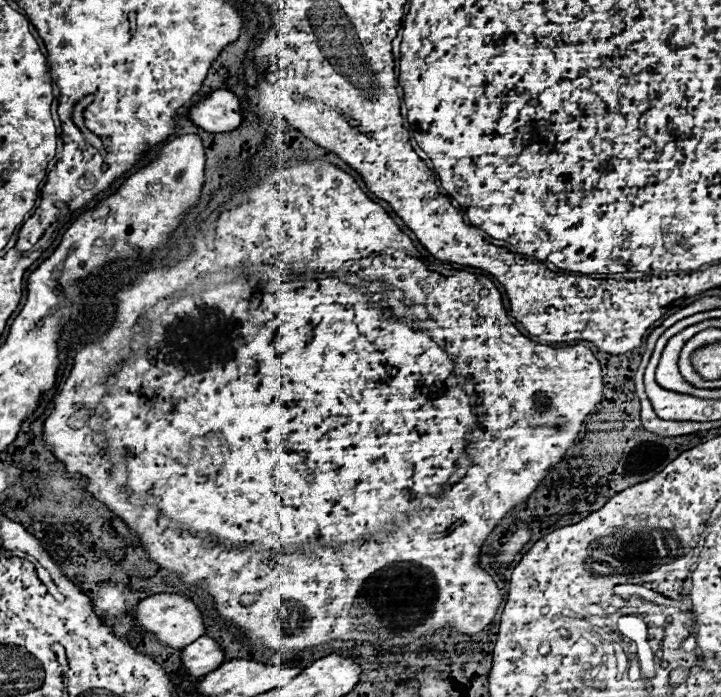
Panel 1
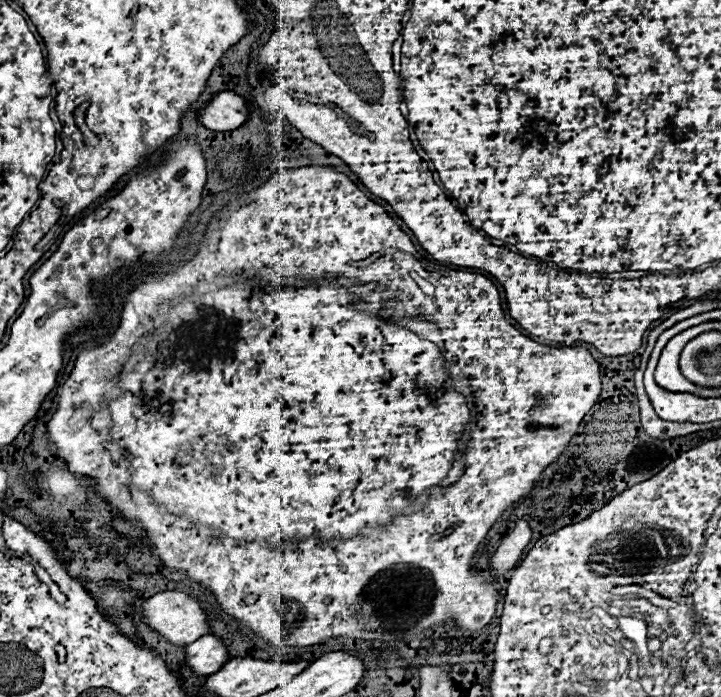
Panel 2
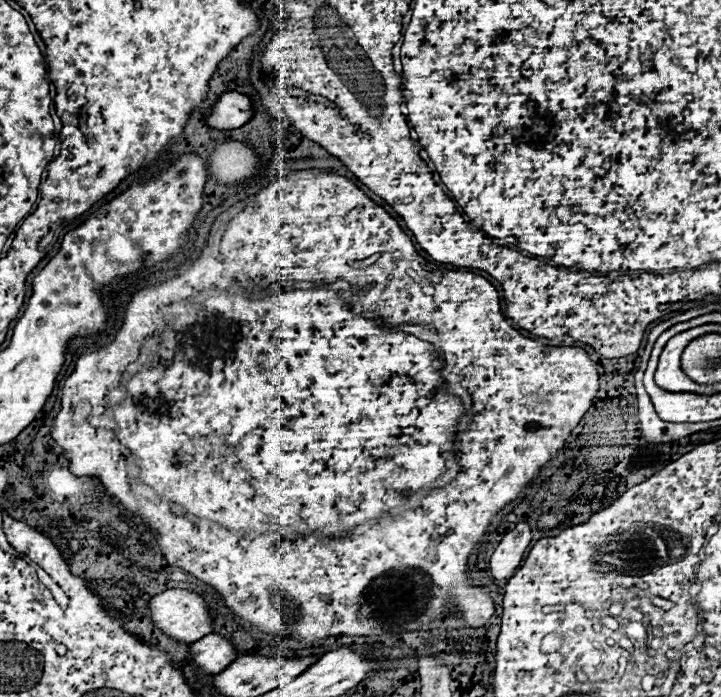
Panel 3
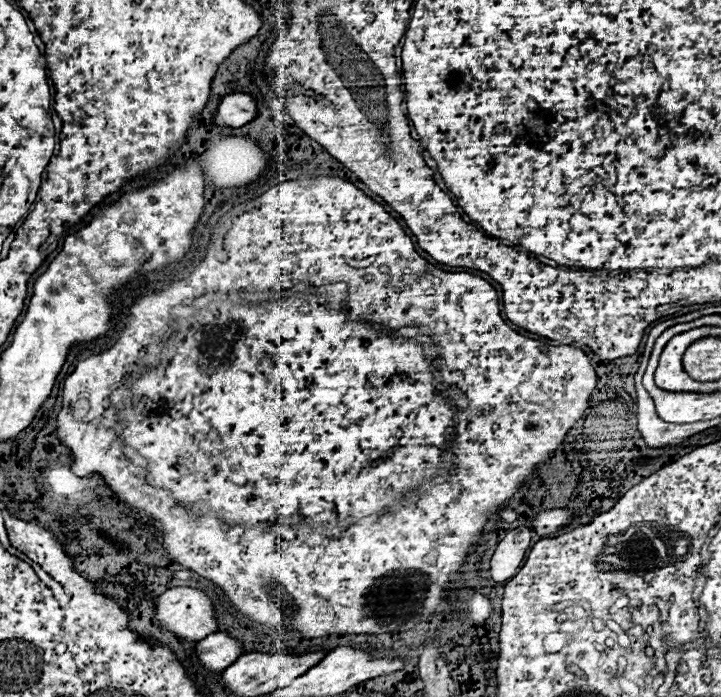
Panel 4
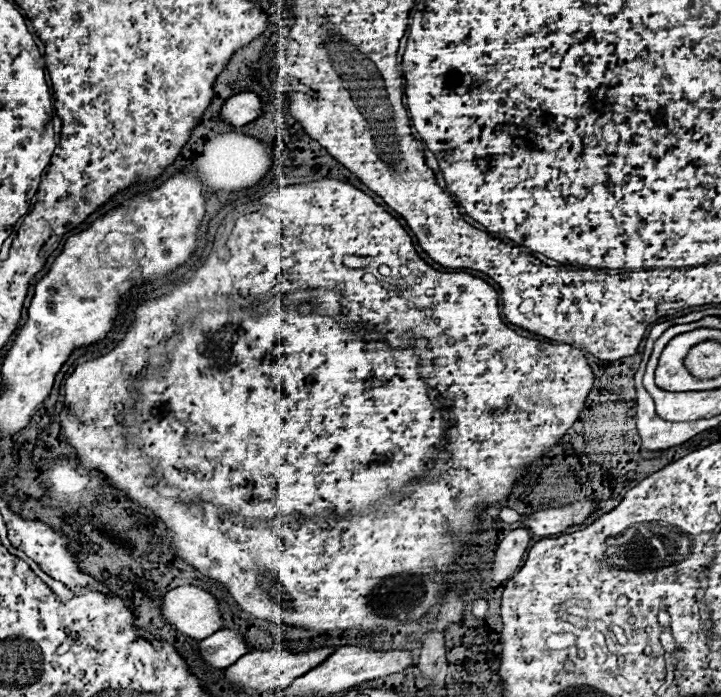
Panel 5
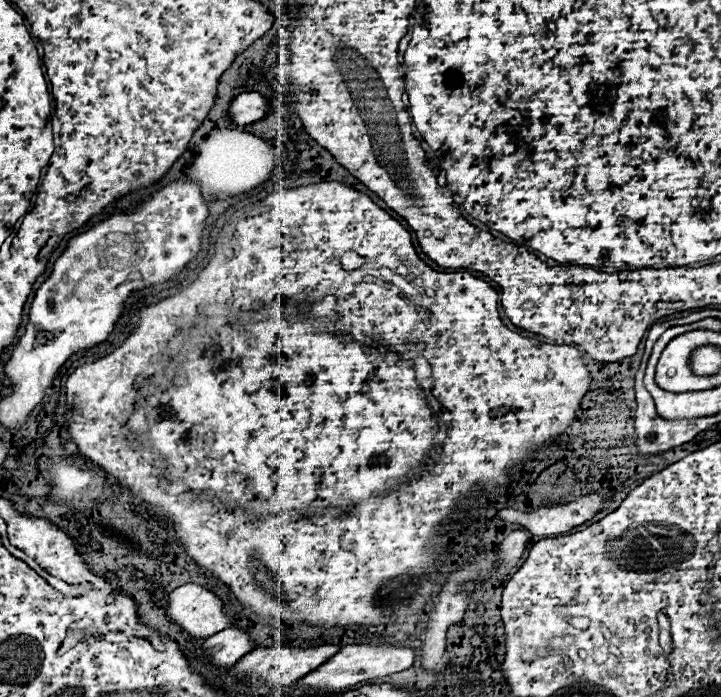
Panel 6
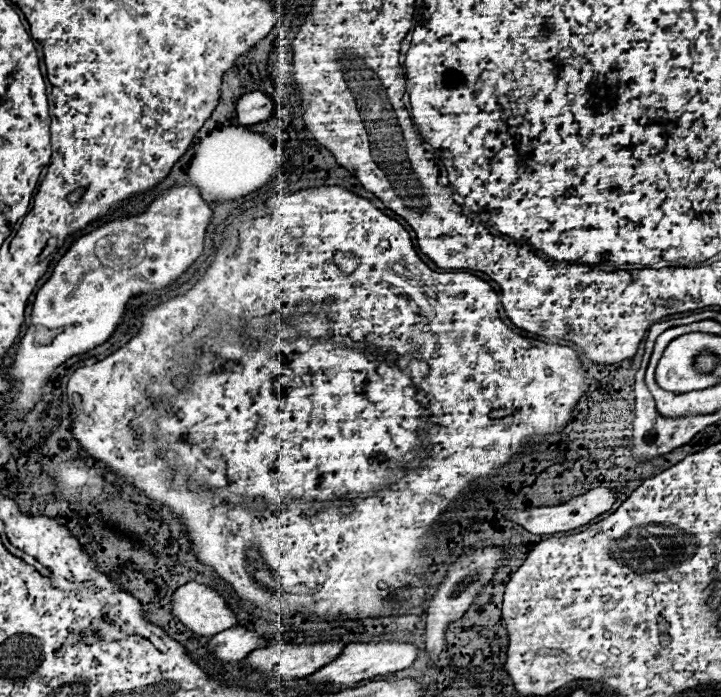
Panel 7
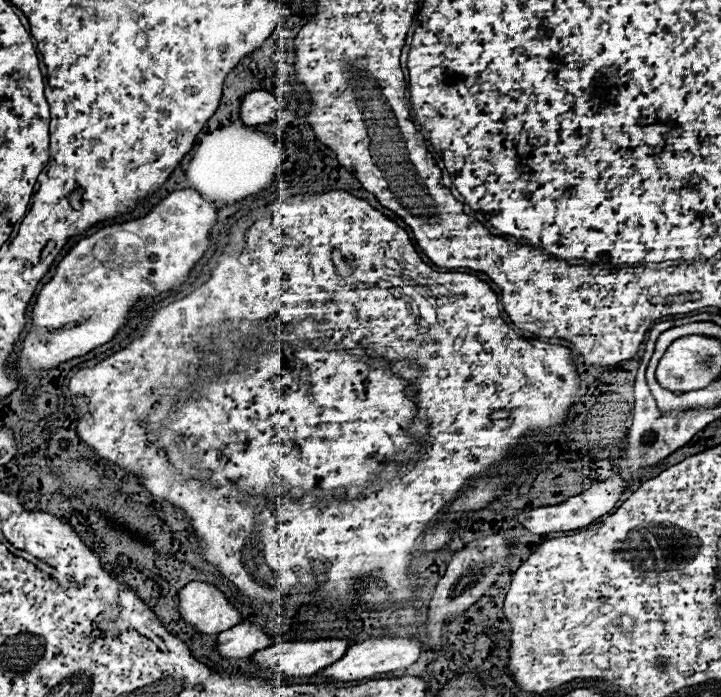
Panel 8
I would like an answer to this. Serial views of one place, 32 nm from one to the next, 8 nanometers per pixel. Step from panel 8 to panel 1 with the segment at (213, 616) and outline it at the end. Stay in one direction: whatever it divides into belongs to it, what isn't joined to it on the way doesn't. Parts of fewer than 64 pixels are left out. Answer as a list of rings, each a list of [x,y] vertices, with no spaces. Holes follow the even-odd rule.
[[[156,594],[140,600],[134,608],[134,622],[142,632],[154,636],[160,644],[170,648],[184,648],[204,636],[204,624],[198,608],[180,594]]]

